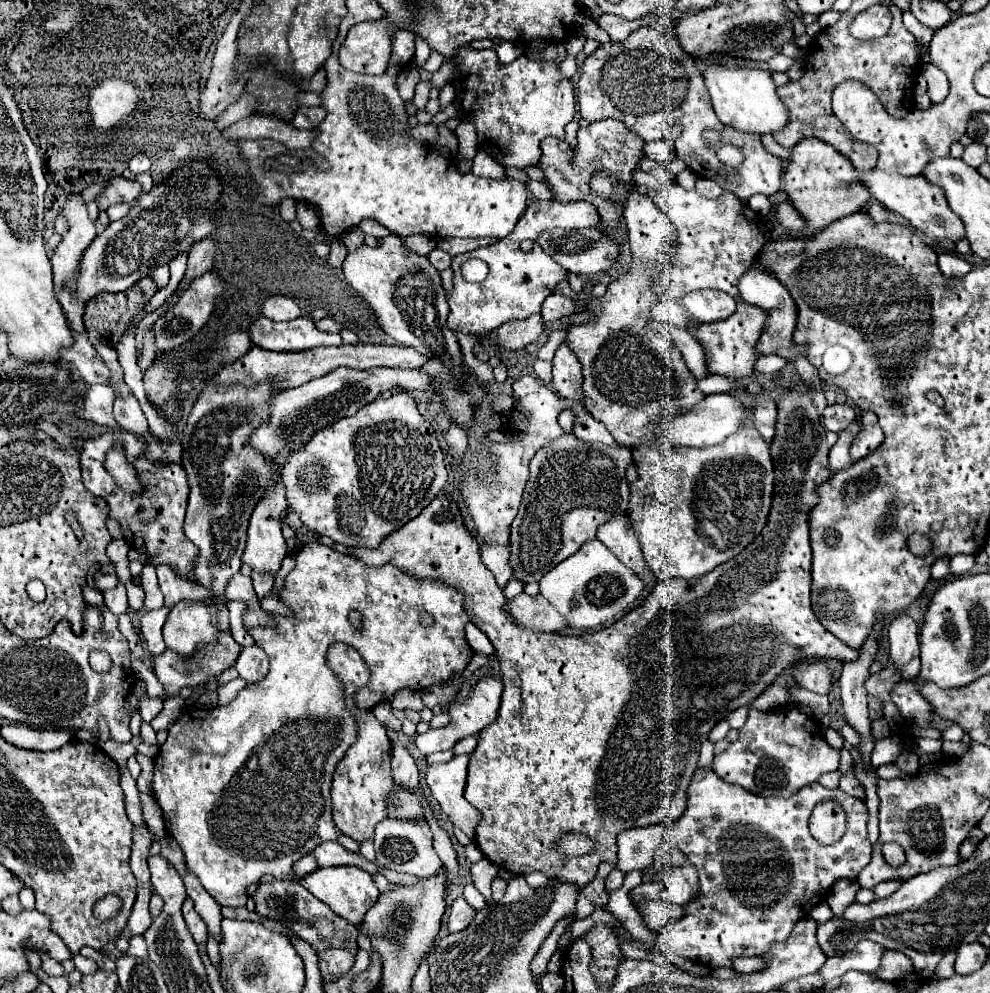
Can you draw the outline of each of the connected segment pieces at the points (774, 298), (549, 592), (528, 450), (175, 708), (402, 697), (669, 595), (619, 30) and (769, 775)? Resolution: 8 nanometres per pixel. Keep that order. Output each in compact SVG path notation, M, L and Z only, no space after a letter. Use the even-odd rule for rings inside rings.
M754 263L740 279L740 295L744 301L748 301L750 305L756 305L760 309L766 309L768 311L768 325L760 337L760 345L756 349L760 349L762 355L770 355L770 353L776 353L776 355L782 355L786 359L790 357L796 357L796 355L804 355L802 349L798 345L792 343L792 329L796 325L796 305L794 305L794 299L790 297L788 289L784 289L782 281L766 269L764 263Z
M598 539L586 541L578 553L558 563L538 585L540 593L566 617L568 625L576 629L602 627L626 611L644 589L644 581Z
M524 375L512 383L512 397L514 397L514 409L518 411L518 421L516 427L510 429L512 439L510 441L492 441L492 439L482 439L482 449L494 459L490 467L478 465L472 469L466 469L462 475L460 483L460 493L466 503L466 509L474 521L476 535L488 543L488 545L508 545L508 535L510 535L510 523L516 517L516 511L522 501L522 489L528 481L528 465L532 457L536 455L536 449L546 447L554 439L564 435L564 429L558 425L556 417L564 409L572 409L576 415L574 421L574 437L580 437L582 441L590 443L604 443L604 445L618 445L612 433L596 421L592 415L586 413L584 405L580 401L570 401L560 397L552 387L546 387L538 377Z
M176 695L166 698L163 702L163 709L150 723L152 728L156 732L167 729L180 717L183 708L185 708L185 700L182 697Z
M404 689L400 693L394 695L394 699L390 701L390 705L394 709L414 709L414 711L422 711L424 709L424 701L420 691L412 691L412 689Z
M792 421L788 425L778 425L776 423L776 435L774 441L770 445L770 455L772 455L772 463L774 463L774 495L772 495L772 509L768 515L768 523L764 525L764 529L756 535L756 539L744 549L744 553L732 557L730 561L726 561L724 565L718 565L712 573L696 579L696 581L684 581L684 579L670 579L664 583L656 583L656 587L652 589L652 593L646 597L646 601L636 607L634 611L630 611L628 615L624 615L620 621L616 621L614 625L600 629L596 633L586 633L580 637L572 637L572 635L560 635L560 633L544 633L544 631L532 631L520 623L514 621L514 617L508 613L506 605L508 599L504 597L502 589L496 585L492 573L482 565L480 561L480 551L478 551L478 543L476 539L466 531L464 523L462 523L462 515L460 509L454 501L446 499L446 495L442 493L440 497L436 497L436 501L432 501L432 505L428 505L428 509L422 509L422 513L418 517L414 517L412 521L408 521L408 525L404 525L402 529L398 529L396 533L384 537L380 541L380 547L376 549L366 549L366 547L356 547L350 549L350 555L360 559L366 565L372 567L380 567L380 565L396 565L398 569L414 575L414 577L432 577L432 579L442 579L444 583L456 587L460 593L464 593L464 603L466 603L466 613L470 617L470 621L486 633L486 637L490 639L490 643L496 649L496 657L500 661L500 675L502 675L502 683L504 683L504 693L502 693L502 703L498 709L498 717L492 725L488 725L486 729L480 731L478 735L478 747L474 749L474 753L470 755L470 765L468 765L468 781L466 781L466 789L464 789L464 797L470 801L470 805L474 805L480 811L480 821L476 827L476 843L480 847L480 851L498 867L510 871L510 873L530 873L530 871L542 871L548 877L560 879L560 881L568 881L568 883L576 883L580 887L588 885L598 871L598 865L602 861L608 863L616 863L616 837L618 833L632 829L632 827L648 827L648 825L656 825L656 823L664 823L664 821L676 821L682 813L684 813L684 805L686 805L686 789L690 785L690 779L696 771L696 761L698 761L698 751L702 747L702 743L708 739L708 733L714 729L714 725L718 725L724 717L728 717L728 713L732 713L738 707L748 707L756 697L760 697L760 693L774 683L774 679L780 677L780 673L788 667L792 667L796 663L796 659L810 659L810 657L820 657L820 659L840 659L840 661L856 661L860 657L858 649L852 649L848 645L844 645L840 639L836 639L814 615L812 605L810 605L810 561L812 561L812 549L810 549L810 509L820 501L818 495L818 487L830 479L832 471L828 465L828 451L832 449L832 445L838 441L836 433L830 433L828 429L824 429L822 421ZM564 831L578 831L584 835L594 837L600 845L594 853L590 855L582 855L582 857L566 857L562 853L558 853L556 849L556 839L560 833Z
M602 15L596 19L596 23L610 35L612 41L624 41L632 31L648 25L648 23L654 23L656 21L656 15L646 15L642 19L636 19L634 23L632 21L624 21L620 17L612 17L612 15Z
M776 707L770 711L750 709L738 741L714 757L712 769L726 783L736 783L756 795L790 797L804 785L814 783L822 773L836 771L840 765L840 751L832 749L814 717L802 713L798 707Z

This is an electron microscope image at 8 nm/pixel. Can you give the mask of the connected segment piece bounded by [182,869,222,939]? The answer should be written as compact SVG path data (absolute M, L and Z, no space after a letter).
M186 869L186 875L182 877L184 881L184 887L186 887L186 893L188 897L194 901L194 907L196 911L200 913L200 917L204 919L204 923L208 925L208 931L220 939L220 921L222 921L222 915L220 915L220 905L214 901L214 897L202 887L200 881L196 881L196 875L190 873Z

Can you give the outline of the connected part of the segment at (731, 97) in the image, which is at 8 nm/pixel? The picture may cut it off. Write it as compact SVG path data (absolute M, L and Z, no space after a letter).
M718 53L706 57L704 81L712 97L714 111L724 125L730 125L744 133L774 133L788 121L788 111L776 95L776 85L770 71L730 65L720 59Z

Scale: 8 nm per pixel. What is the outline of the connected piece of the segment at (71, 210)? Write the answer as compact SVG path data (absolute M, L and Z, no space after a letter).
M70 193L62 203L60 215L68 223L68 231L62 235L62 241L54 249L50 261L54 269L54 289L76 291L76 281L80 275L80 259L88 245L98 235L98 225L90 219L86 201L80 193Z

